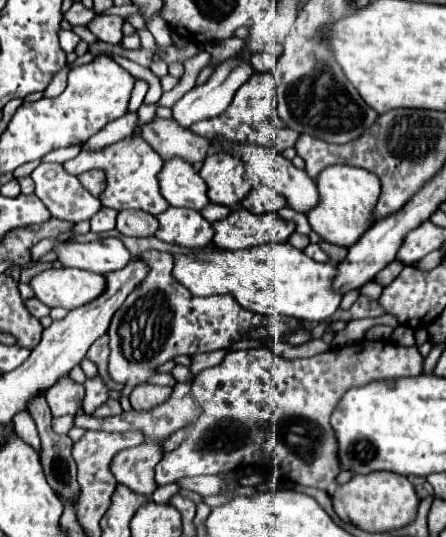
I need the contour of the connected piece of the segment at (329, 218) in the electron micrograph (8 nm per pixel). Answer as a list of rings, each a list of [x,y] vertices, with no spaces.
[[[332,164],[326,166],[316,176],[318,188],[318,204],[306,212],[312,230],[326,242],[336,246],[352,246],[360,240],[360,236],[370,228],[370,212],[378,202],[380,180],[368,170],[348,166],[348,164]]]

